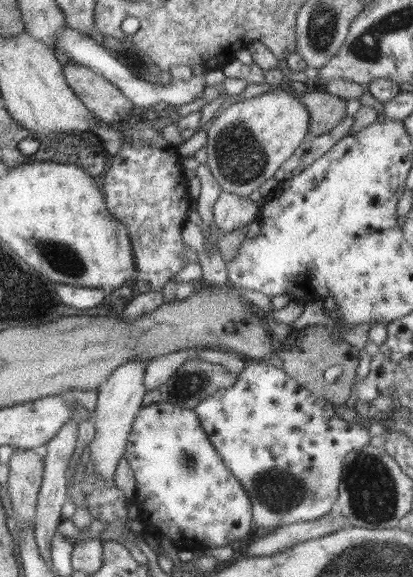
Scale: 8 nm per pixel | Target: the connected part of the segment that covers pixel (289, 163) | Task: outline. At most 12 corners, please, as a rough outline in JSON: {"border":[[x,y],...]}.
{"border":[[346,114],[328,133],[307,132],[273,174],[280,181],[302,172],[334,143],[348,135]]}

